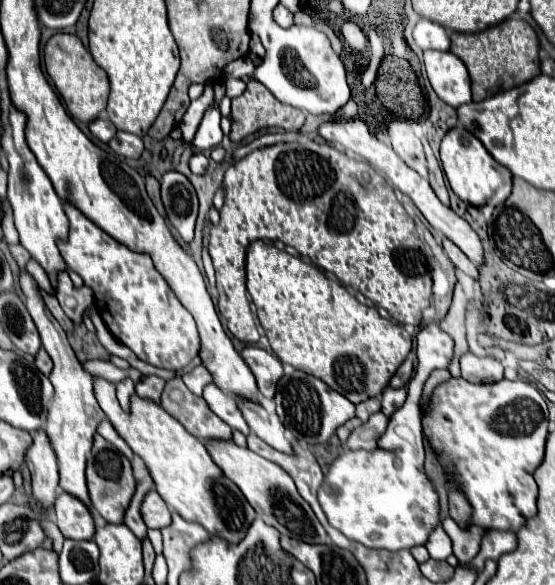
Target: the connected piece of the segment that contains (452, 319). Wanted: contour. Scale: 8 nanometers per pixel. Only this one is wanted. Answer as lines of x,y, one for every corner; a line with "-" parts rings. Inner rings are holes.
454,298
452,300
452,306
448,310
448,314
444,316
444,320
440,322
442,330
448,332
454,342
456,342
456,352
454,352
454,360
450,364
450,372
452,376
460,376
460,366
458,366
458,358
468,350
468,344
466,344
466,298

